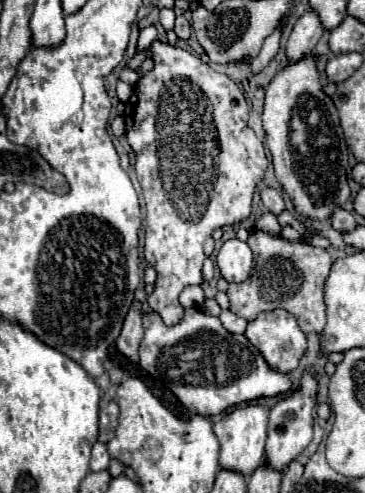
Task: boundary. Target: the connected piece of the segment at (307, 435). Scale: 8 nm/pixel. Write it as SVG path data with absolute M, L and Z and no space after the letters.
M303 376L301 390L293 392L289 398L277 402L269 410L269 428L267 428L267 444L265 444L265 464L275 470L285 470L293 458L297 458L313 438L313 408L315 408L317 382L311 376Z

